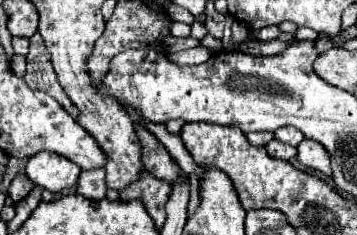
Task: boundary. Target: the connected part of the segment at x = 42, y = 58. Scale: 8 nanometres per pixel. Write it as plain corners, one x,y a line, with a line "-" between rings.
34,33
30,37
30,53
26,59
28,59
28,71
24,75
26,83
32,89
46,89
58,103
62,103
62,107
72,117
78,117
74,103
70,99
66,99
66,93
56,79
56,73
54,73
52,63
50,63
50,53
48,53
48,49
46,49
46,45
38,33

